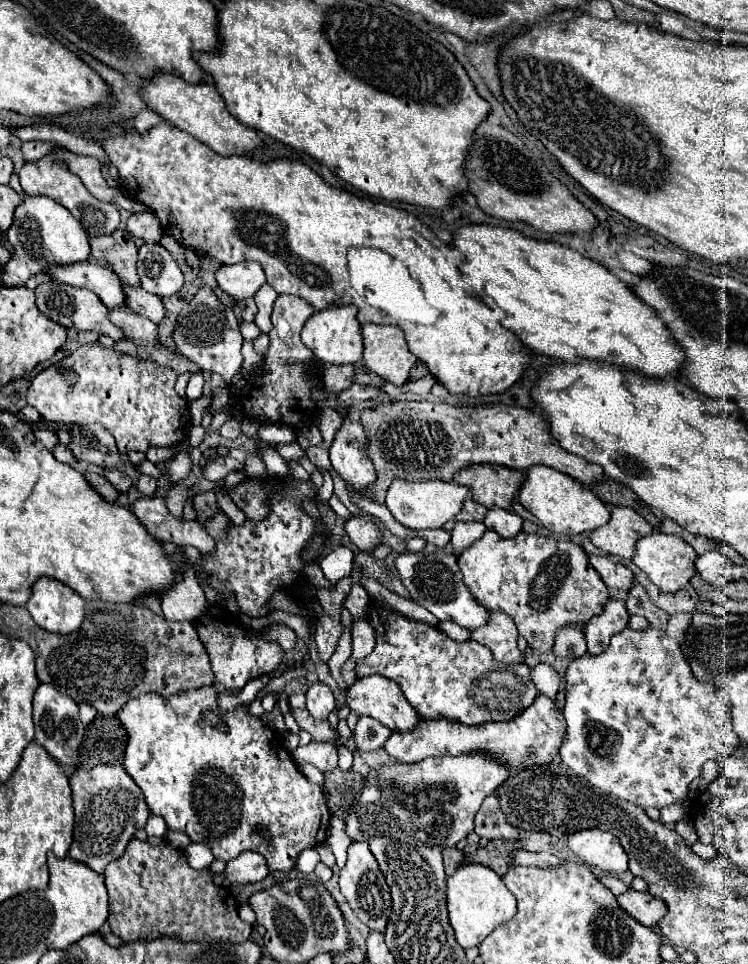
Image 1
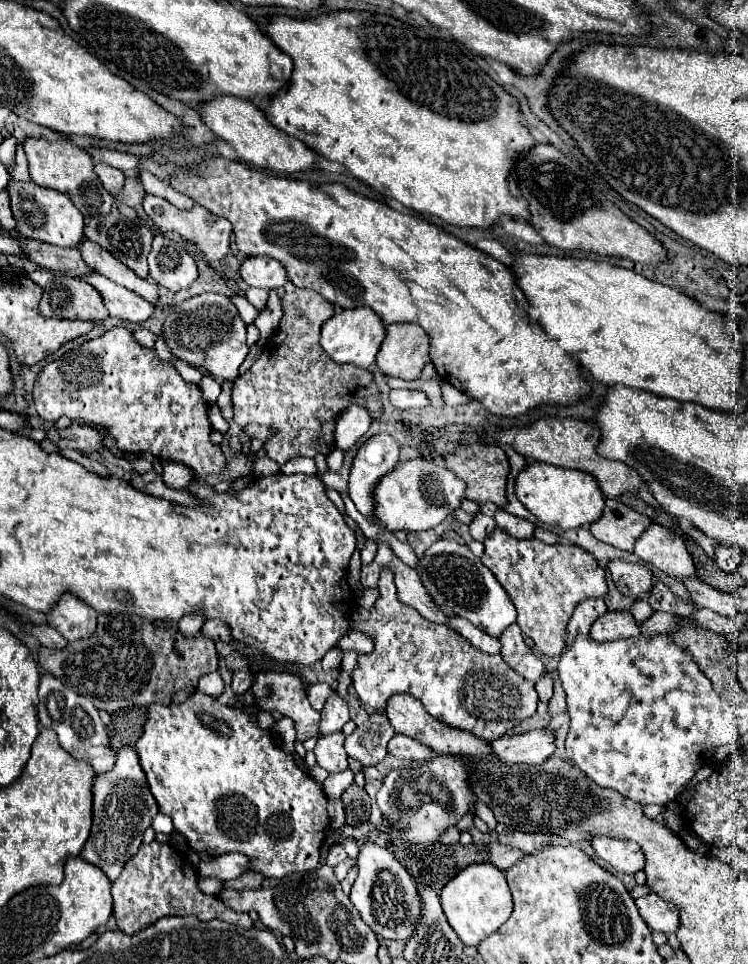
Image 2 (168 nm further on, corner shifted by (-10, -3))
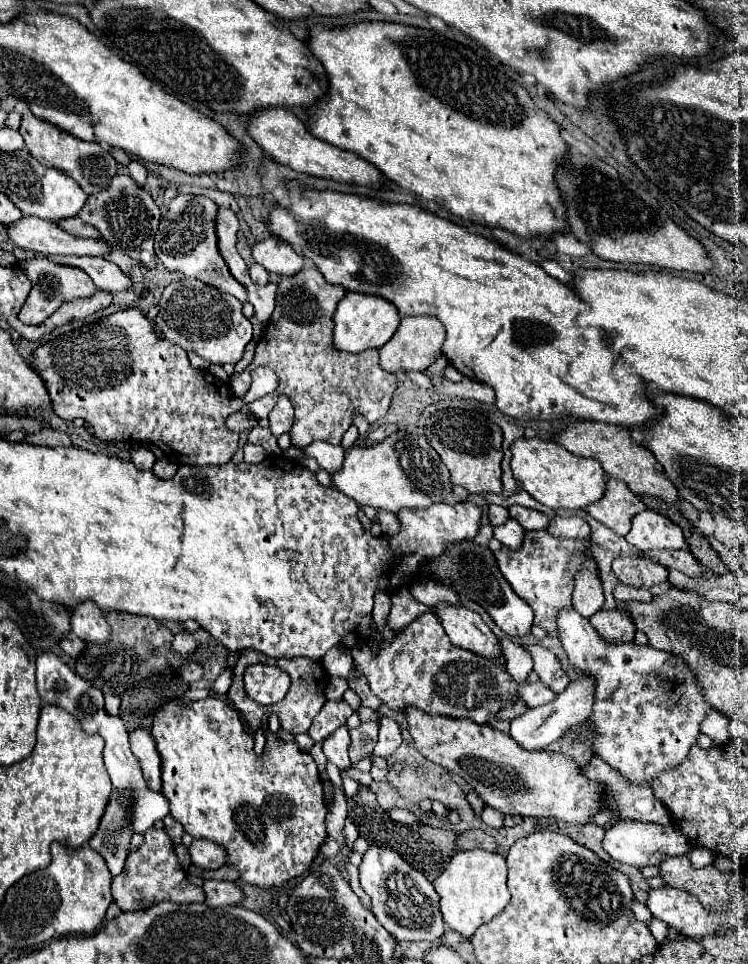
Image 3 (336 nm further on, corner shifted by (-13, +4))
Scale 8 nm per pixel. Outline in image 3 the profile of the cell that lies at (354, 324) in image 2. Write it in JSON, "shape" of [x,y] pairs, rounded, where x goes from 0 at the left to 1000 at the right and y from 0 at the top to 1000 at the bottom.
{"shape":[[[464,303],[464,307],[451,315],[445,334],[448,334],[445,359],[456,365],[480,367],[480,365],[509,361],[512,357],[517,357],[533,338],[533,326],[531,326],[531,320],[509,307]]]}

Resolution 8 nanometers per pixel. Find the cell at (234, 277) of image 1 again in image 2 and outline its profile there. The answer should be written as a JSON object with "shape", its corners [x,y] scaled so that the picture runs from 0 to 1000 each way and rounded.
{"shape":[[[358,265],[329,267],[329,271],[321,277],[321,283],[334,298],[372,300],[372,298],[380,298],[385,291],[380,275]]]}

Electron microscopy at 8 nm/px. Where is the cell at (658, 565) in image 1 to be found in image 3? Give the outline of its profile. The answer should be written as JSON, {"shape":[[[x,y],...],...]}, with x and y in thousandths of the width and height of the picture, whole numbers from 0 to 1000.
{"shape":[[[862,529],[852,535],[846,535],[844,552],[836,556],[836,560],[849,566],[854,573],[865,571],[918,571],[916,556],[910,548],[897,541],[894,537]]]}

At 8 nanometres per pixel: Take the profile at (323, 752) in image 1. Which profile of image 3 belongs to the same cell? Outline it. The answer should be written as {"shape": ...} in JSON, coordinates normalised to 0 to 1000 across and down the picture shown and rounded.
{"shape":[[[464,753],[448,757],[440,766],[432,768],[432,782],[453,799],[464,799],[469,795],[464,778],[467,778],[467,757],[464,757]]]}

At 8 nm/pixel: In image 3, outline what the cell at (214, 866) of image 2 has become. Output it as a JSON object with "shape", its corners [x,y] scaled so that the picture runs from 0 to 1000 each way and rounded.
{"shape":[[[261,871],[253,880],[255,884],[255,892],[261,898],[266,900],[295,900],[303,898],[303,888],[301,888],[301,880],[295,880],[293,876],[285,876],[279,871]]]}

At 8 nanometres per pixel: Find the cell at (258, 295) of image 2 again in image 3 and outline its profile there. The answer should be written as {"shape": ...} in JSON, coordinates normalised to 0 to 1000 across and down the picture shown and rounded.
{"shape":[[[338,274],[338,276],[333,278],[333,286],[336,286],[338,295],[344,295],[344,297],[354,297],[354,295],[360,293],[360,284],[357,284],[354,278],[346,276],[346,274]]]}

